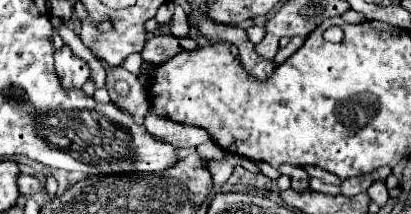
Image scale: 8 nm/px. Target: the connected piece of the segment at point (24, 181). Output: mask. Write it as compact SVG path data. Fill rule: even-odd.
M22 173L20 179L18 179L18 189L20 189L22 195L32 195L32 193L36 193L40 189L40 183L38 183L36 177L30 177L30 175Z

